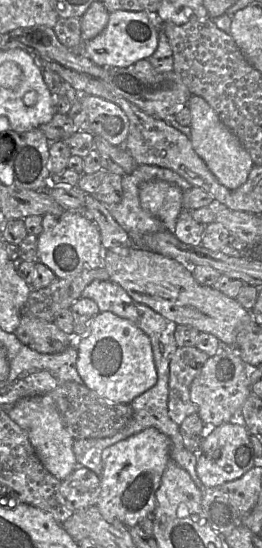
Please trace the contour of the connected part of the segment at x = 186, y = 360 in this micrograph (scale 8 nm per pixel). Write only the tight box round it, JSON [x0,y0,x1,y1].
[168,347,209,426]

